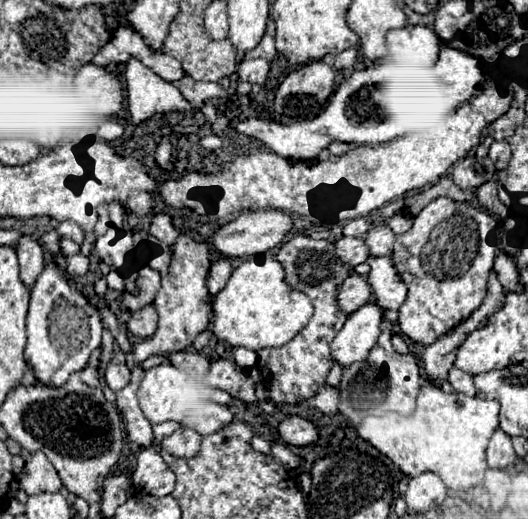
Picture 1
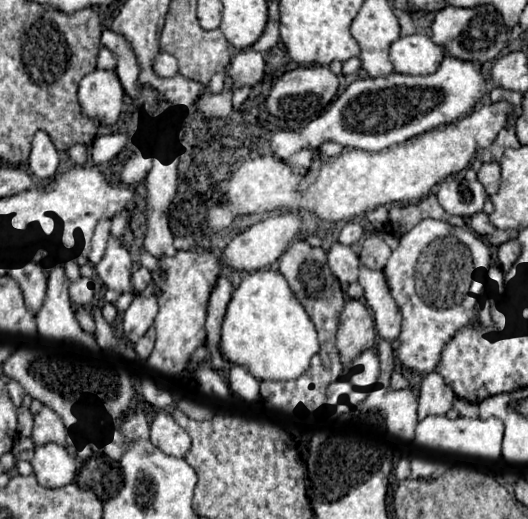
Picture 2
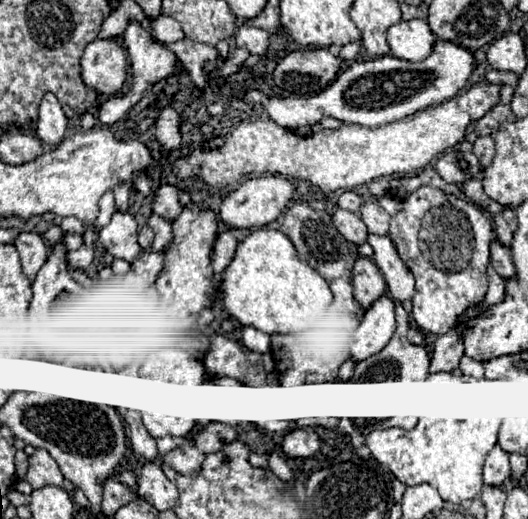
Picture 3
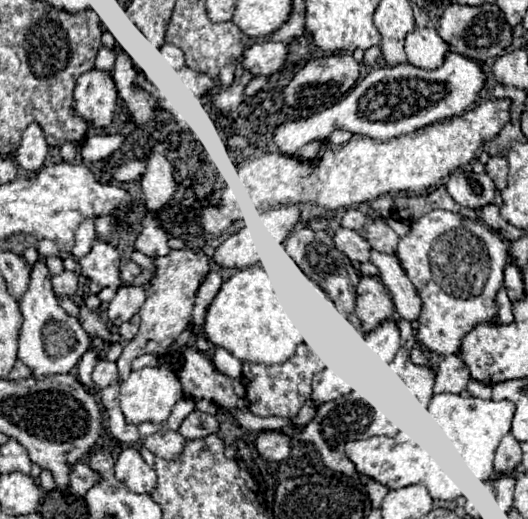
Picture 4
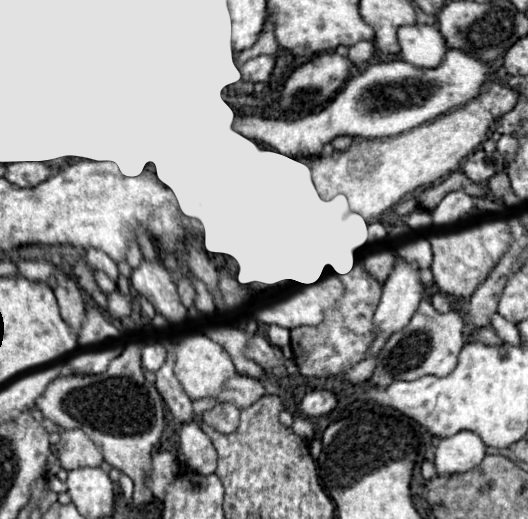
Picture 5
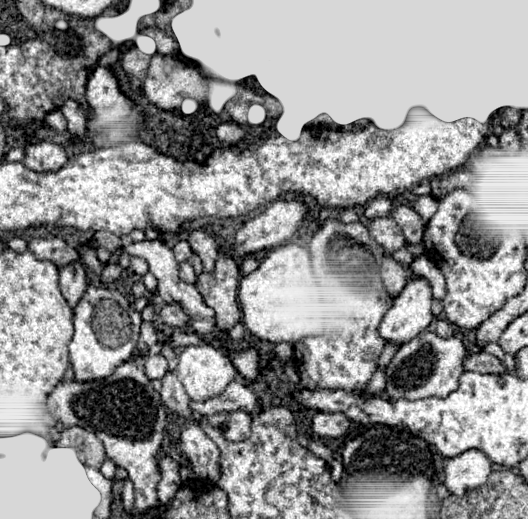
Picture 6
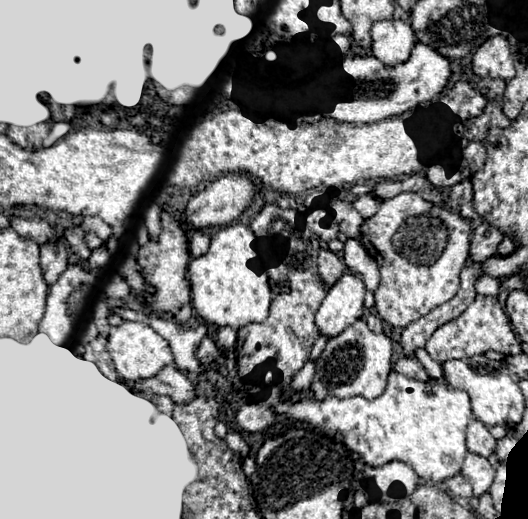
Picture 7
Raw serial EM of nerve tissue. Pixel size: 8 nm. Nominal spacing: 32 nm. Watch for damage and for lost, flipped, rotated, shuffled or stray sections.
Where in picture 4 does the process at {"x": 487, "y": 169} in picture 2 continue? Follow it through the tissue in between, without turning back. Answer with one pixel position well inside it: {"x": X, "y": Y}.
{"x": 498, "y": 170}

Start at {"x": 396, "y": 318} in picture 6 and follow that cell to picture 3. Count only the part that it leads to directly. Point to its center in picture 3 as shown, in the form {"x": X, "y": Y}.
{"x": 378, "y": 325}

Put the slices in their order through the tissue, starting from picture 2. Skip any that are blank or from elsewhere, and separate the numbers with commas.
2, 4, 3, 1, 5, 7, 6

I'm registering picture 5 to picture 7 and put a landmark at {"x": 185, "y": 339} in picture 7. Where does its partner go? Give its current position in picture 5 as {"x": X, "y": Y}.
{"x": 237, "y": 339}

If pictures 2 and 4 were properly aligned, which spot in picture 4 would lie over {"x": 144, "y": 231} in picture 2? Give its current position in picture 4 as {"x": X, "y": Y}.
{"x": 135, "y": 229}

